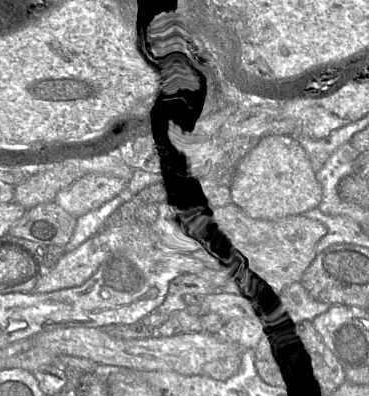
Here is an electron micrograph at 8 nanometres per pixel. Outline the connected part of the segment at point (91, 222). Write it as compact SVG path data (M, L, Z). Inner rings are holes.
M125 187L118 196L77 218L76 227L66 245L66 253L79 247L105 226L107 218L124 202L133 197Z

